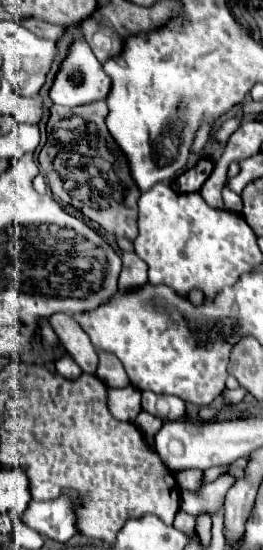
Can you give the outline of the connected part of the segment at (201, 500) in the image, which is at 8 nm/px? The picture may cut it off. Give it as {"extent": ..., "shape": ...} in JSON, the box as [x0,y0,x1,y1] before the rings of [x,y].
{"extent":[181,474,235,520],"shape":[[[221,474],[215,482],[205,484],[201,490],[193,492],[193,490],[181,490],[181,510],[191,514],[195,520],[201,514],[209,514],[213,516],[217,510],[223,508],[223,500],[227,490],[231,488],[235,480],[227,474]]]}

